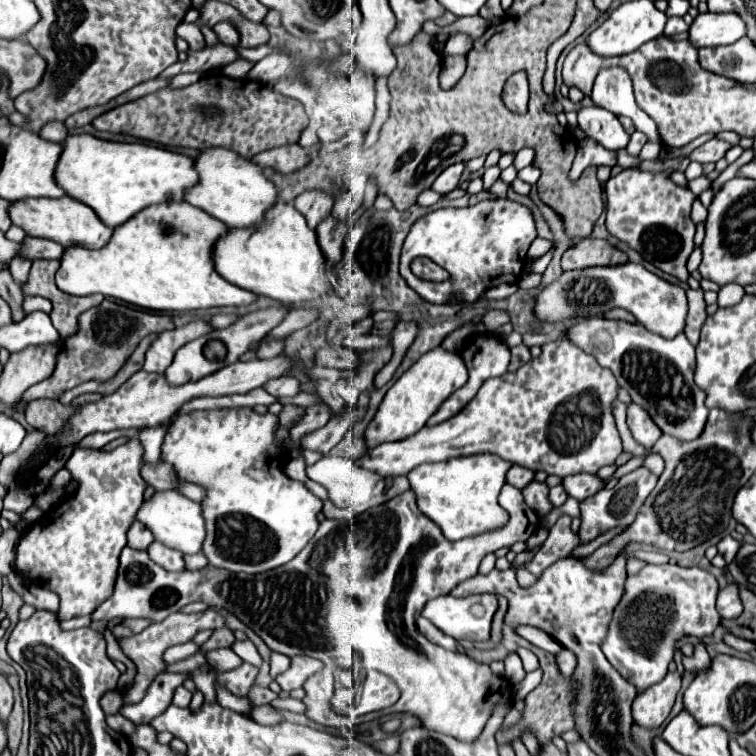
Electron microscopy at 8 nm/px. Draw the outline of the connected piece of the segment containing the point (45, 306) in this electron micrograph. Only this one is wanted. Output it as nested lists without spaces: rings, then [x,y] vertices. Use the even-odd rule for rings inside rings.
[[[25,296],[25,302],[23,302],[23,308],[25,312],[35,312],[35,310],[43,310],[43,312],[51,312],[51,302],[47,298],[39,298],[39,296]]]

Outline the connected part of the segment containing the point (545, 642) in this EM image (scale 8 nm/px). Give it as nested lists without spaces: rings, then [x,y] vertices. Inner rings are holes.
[[[517,626],[515,630],[517,630],[519,636],[523,636],[525,640],[529,640],[531,644],[535,644],[535,646],[539,646],[539,648],[543,648],[543,650],[547,650],[547,652],[551,652],[553,655],[557,655],[562,650],[562,646],[557,640],[553,640],[551,636],[547,636],[539,628],[533,628],[533,626]]]

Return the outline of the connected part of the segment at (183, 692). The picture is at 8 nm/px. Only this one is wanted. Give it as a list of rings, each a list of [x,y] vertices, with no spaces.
[[[180,686],[175,690],[173,698],[172,698],[172,704],[175,704],[179,707],[188,707],[193,694],[187,690],[185,687]]]

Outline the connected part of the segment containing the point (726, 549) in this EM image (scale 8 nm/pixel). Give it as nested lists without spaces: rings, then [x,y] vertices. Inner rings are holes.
[[[725,536],[719,544],[717,544],[717,548],[719,548],[719,554],[725,558],[725,562],[729,564],[729,560],[733,560],[735,558],[735,554],[737,554],[737,550],[739,550],[739,542],[737,540],[733,540],[731,536]]]

